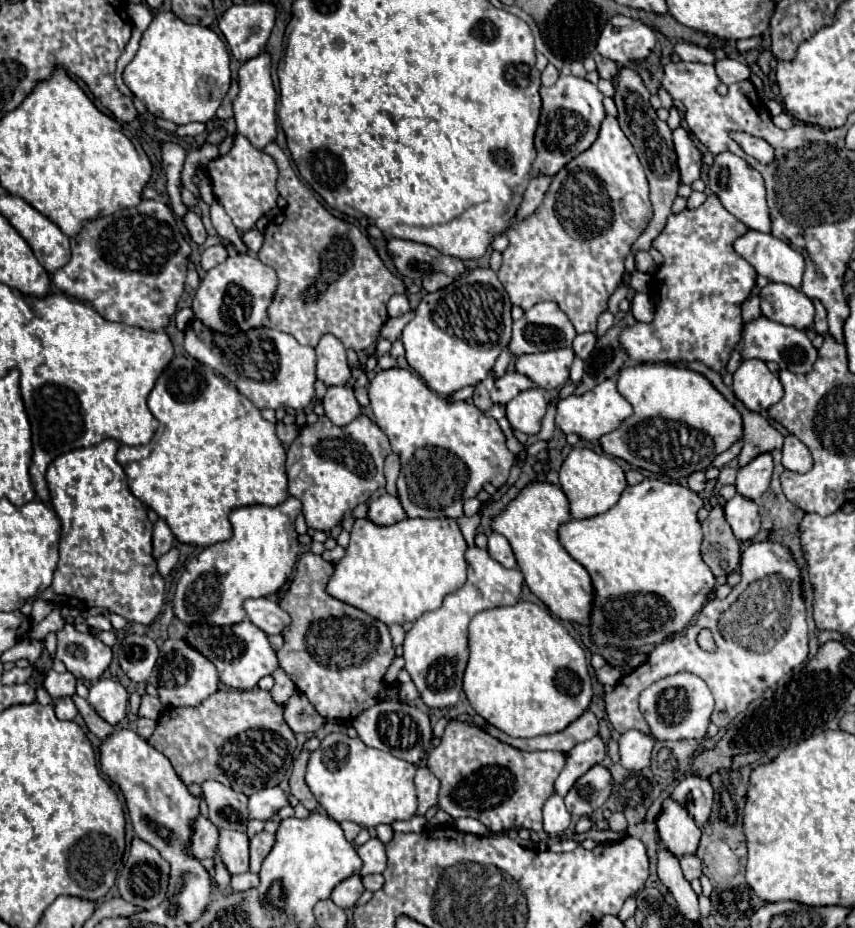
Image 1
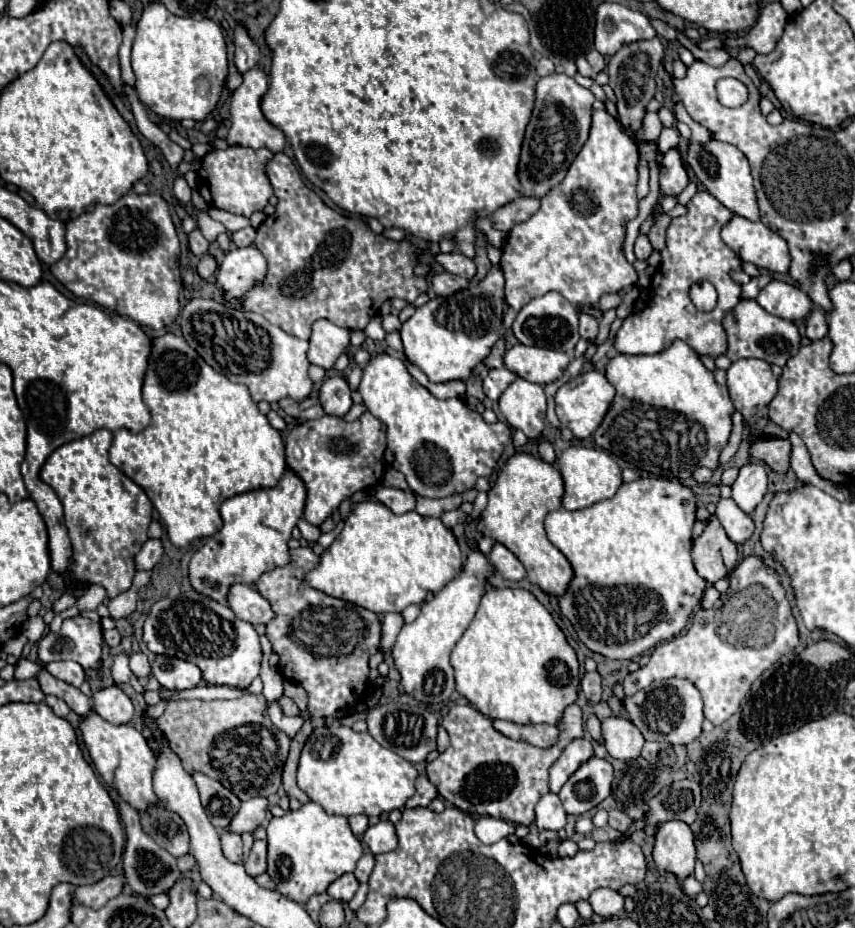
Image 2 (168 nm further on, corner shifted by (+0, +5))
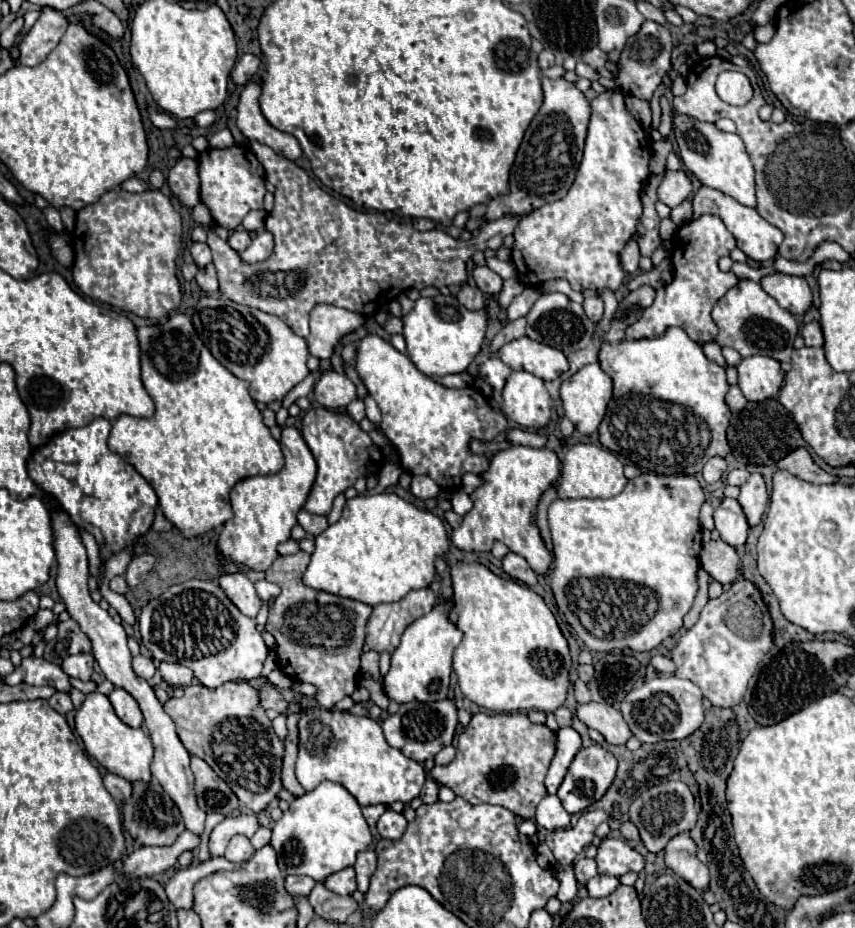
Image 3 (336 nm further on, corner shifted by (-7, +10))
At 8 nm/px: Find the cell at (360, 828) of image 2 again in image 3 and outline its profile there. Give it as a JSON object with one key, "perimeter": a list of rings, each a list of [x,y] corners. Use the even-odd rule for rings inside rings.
{"perimeter":[[[378,804],[378,806],[366,806],[362,812],[364,812],[364,818],[366,818],[366,822],[368,822],[368,826],[374,830],[376,828],[376,822],[378,822],[378,818],[384,814],[384,810],[386,810],[386,806],[382,806],[382,804]]]}

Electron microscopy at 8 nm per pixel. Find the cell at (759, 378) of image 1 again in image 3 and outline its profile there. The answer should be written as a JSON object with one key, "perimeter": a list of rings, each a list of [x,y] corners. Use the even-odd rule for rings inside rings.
{"perimeter":[[[750,356],[738,364],[738,386],[746,400],[758,402],[780,392],[784,372],[780,362],[770,356]]]}

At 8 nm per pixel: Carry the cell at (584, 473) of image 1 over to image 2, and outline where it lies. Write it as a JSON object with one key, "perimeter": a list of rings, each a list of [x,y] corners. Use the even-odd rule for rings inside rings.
{"perimeter":[[[573,445],[561,453],[557,467],[559,467],[559,471],[563,475],[563,483],[565,483],[565,495],[561,501],[563,501],[563,507],[569,511],[583,509],[593,503],[613,497],[623,483],[619,465],[603,449],[589,449],[589,447]]]}

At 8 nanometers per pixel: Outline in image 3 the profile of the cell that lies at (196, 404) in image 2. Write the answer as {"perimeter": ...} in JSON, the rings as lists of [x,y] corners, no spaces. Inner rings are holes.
{"perimeter":[[[172,314],[164,324],[138,328],[138,340],[142,348],[142,382],[156,402],[156,414],[152,418],[116,418],[108,448],[132,464],[136,472],[150,482],[164,516],[174,528],[184,538],[194,538],[232,518],[228,494],[234,484],[250,476],[278,474],[284,468],[282,448],[264,424],[262,414],[250,396],[250,384],[238,380],[210,354],[188,316]]]}

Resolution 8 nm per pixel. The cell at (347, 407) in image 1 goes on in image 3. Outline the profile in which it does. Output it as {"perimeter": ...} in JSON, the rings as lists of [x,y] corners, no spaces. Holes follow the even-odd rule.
{"perimeter":[[[334,370],[324,372],[314,386],[316,400],[328,410],[346,408],[352,400],[356,400],[356,386],[346,374],[338,374]]]}

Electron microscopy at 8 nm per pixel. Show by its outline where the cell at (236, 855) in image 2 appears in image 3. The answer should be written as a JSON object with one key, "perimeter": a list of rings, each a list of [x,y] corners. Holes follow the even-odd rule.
{"perimeter":[[[234,836],[232,840],[230,840],[230,844],[228,844],[228,848],[226,848],[226,860],[230,860],[230,862],[246,862],[246,860],[250,860],[252,858],[252,854],[254,854],[254,848],[252,848],[252,844],[250,844],[250,840],[246,838],[246,836]]]}

